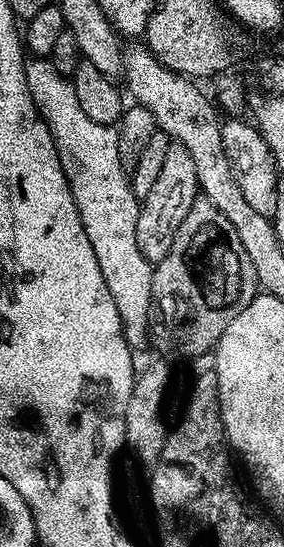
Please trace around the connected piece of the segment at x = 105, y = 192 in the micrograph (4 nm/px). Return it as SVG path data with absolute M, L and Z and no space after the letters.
M31 56L26 62L24 79L28 79L28 95L32 95L39 115L54 136L74 202L92 249L96 251L96 263L100 263L109 293L121 313L126 341L131 350L138 351L142 345L142 333L144 337L149 324L154 265L140 253L136 243L140 201L130 190L130 177L122 166L117 147L118 130L114 125L96 123L80 108L73 80L58 71L50 59Z

